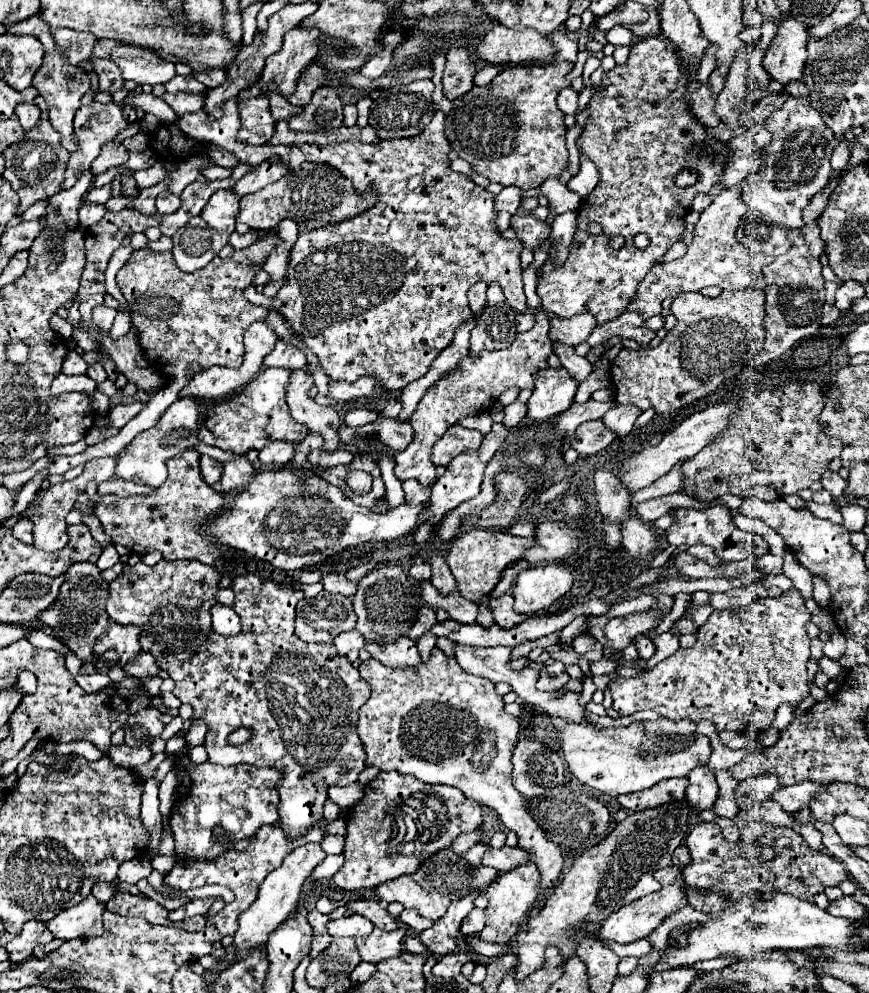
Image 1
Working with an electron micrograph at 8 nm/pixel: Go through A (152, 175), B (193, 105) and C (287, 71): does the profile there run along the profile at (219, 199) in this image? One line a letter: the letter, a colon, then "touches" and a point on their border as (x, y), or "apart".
A: apart
B: apart
C: apart

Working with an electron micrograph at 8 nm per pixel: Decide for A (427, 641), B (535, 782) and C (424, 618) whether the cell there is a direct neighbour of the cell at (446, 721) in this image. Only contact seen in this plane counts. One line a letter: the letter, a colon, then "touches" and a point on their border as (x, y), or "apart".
A: touches (429, 657)
B: touches (511, 773)
C: apart

